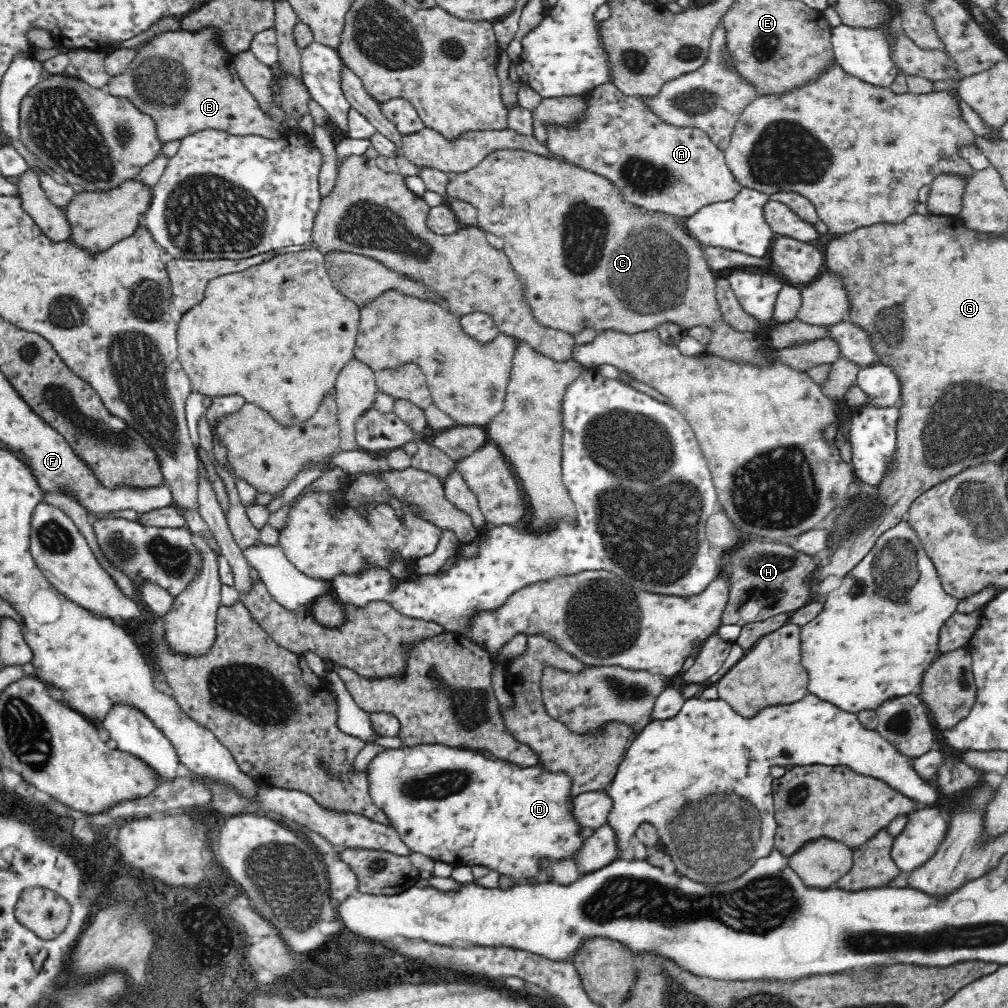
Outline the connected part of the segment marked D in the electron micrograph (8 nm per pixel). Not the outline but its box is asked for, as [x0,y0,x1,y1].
[366,744,586,880]

